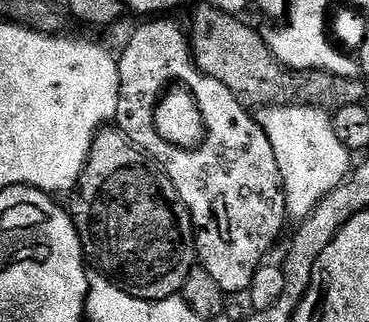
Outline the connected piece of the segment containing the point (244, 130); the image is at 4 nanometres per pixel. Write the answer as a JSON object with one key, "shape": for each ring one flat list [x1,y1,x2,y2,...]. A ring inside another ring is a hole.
{"shape":[[155,18,144,21,126,42,125,49,122,50,121,56,116,57,117,69,119,70,119,106,115,113,115,127,118,132,123,133,128,140,141,152,160,171,168,176,170,182,175,186,175,190,179,194,179,198,187,206,189,217,193,219,193,243,195,245,195,256,199,261,200,267,207,270,207,274,211,274,211,278,215,278,215,282,219,282,219,286,226,294,233,292,248,293,251,282,255,278,255,274,266,263,269,251,273,248,273,243,281,236,281,231,285,228,285,220,287,221,287,213,285,211,285,189,283,188,283,178,279,174,279,162,275,162,275,150,271,150,271,138,267,138,267,134,257,122,257,117,246,105,242,104,239,98,235,98,235,94,231,94,231,90,227,90,227,86,223,86,223,82,215,82,215,78,207,78,197,68,196,62,193,60,193,50,189,47,189,37,186,29,182,28,173,20,173,18],[171,82,183,82,184,87,188,88,194,94,202,94,201,92,213,92,213,108,206,107,203,115,205,117,205,138,197,145,196,148,177,148,171,142,167,142,159,134,159,130,153,124,153,116,157,112,157,103,161,101,165,95]]}

